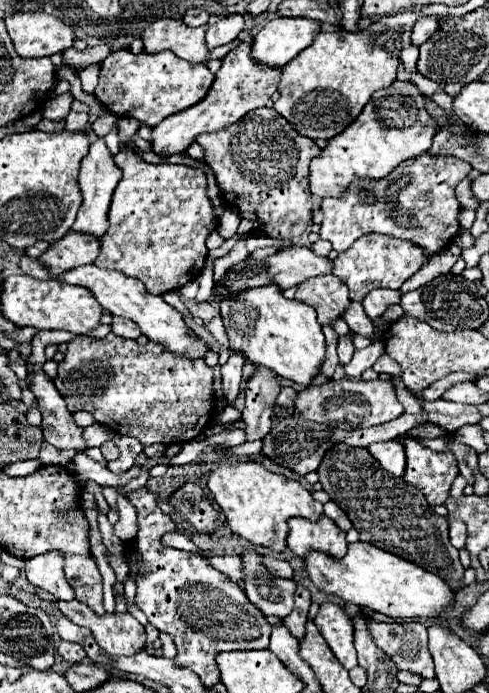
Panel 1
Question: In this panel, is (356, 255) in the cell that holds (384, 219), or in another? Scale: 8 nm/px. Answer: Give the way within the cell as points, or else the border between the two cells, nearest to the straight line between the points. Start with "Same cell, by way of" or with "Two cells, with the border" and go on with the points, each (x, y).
Two cells, with the border (339, 252), (349, 249), (354, 244), (354, 241), (363, 237), (366, 233), (381, 233), (404, 240)

